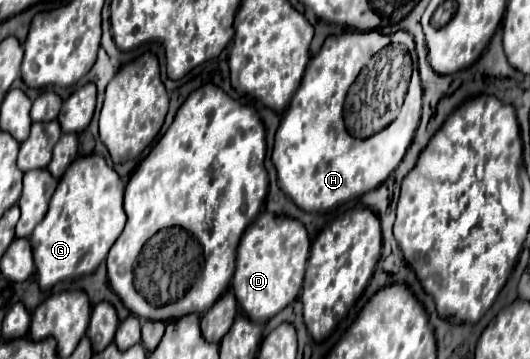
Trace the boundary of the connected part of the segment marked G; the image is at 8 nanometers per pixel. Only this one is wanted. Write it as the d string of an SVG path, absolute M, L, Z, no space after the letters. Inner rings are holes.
M100 154L76 158L60 178L50 200L50 210L30 236L36 276L42 290L70 276L92 274L122 234L126 212L122 208L124 182Z

